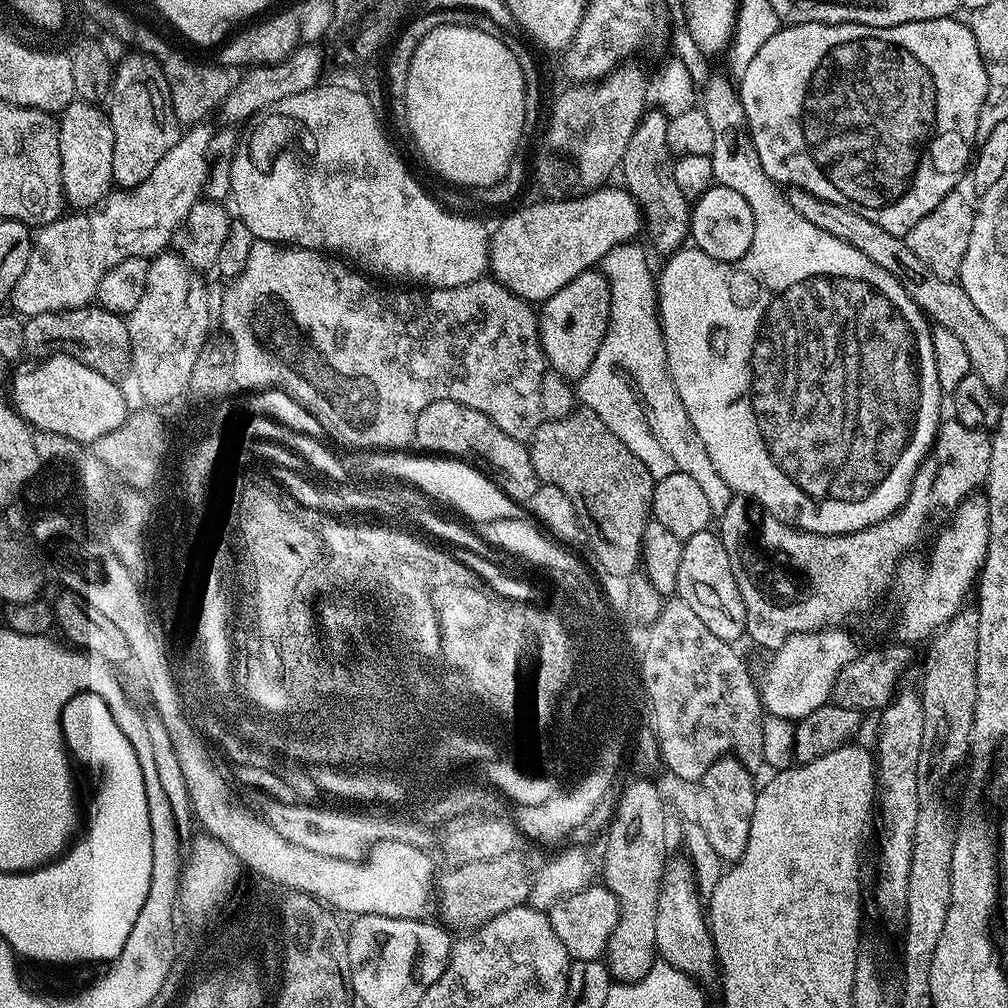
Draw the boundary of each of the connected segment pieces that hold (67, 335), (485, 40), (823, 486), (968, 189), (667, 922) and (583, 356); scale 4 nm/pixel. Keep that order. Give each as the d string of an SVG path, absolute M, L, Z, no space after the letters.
M85 306L82 308L67 308L61 312L47 312L37 316L29 316L24 320L26 330L25 353L30 357L50 358L58 348L75 352L73 360L90 366L90 370L98 370L106 378L119 381L120 376L128 376L132 363L132 347L128 333L128 321L99 306Z
M471 23L466 24L447 24L438 26L418 42L414 50L414 58L410 58L410 70L406 74L406 90L404 91L403 102L406 108L407 131L412 132L412 140L416 143L416 148L420 151L420 156L437 172L440 176L445 176L452 184L465 184L465 189L474 187L490 186L498 183L507 173L511 158L520 148L520 136L525 135L523 128L523 114L526 113L526 92L521 67L518 58L512 53L513 45L504 40L499 40L496 32L485 32L483 27L472 28Z
M728 80L713 82L711 81L703 87L702 107L706 118L710 118L710 127L714 130L714 150L711 158L715 183L721 188L733 188L735 192L742 194L742 198L746 198L746 202L752 211L752 241L748 253L742 259L732 263L722 262L718 258L710 258L710 254L706 254L702 249L695 246L685 246L679 252L673 252L665 259L668 261L665 262L664 269L658 272L656 298L660 318L660 334L664 336L670 378L678 390L678 398L682 398L682 406L686 406L686 414L690 414L690 422L694 426L698 438L702 438L702 446L706 446L706 454L710 454L710 462L714 462L714 468L718 470L718 474L722 474L726 486L730 486L733 493L747 496L749 500L756 501L767 512L774 514L782 522L791 524L793 528L798 528L802 532L813 532L819 536L837 536L838 534L857 532L863 528L869 528L871 524L877 524L888 516L893 516L906 502L914 474L918 470L920 463L928 457L928 452L932 449L932 443L936 441L936 431L938 431L942 423L942 415L940 416L942 393L938 386L938 366L934 366L934 346L932 345L930 321L925 316L924 311L916 305L914 298L910 298L910 294L906 294L906 290L901 284L893 276L886 274L886 270L874 266L874 262L870 262L870 258L866 258L866 254L862 254L862 250L854 250L854 246L850 246L850 242L842 242L842 238L834 238L834 234L826 234L826 230L820 230L818 226L806 222L806 218L802 218L802 214L794 211L788 204L787 195L782 191L781 185L769 178L762 170L762 164L758 162L758 156L752 145L752 138L748 135L747 120L740 105L740 94L734 87L733 81L732 84Z
M971 175L964 177L956 183L954 190L926 214L926 218L918 218L914 226L905 232L902 239L906 247L914 252L915 257L926 262L938 278L956 280L960 275L962 258L966 258L966 246L970 246L970 230L974 230L974 218L976 217L976 205L978 193Z
M695 875L690 878L690 884L661 884L660 897L658 898L658 922L654 926L654 938L659 959L665 964L673 964L674 967L695 976L697 981L705 982L718 972L716 959L716 944L712 941L712 929L706 915L706 904L700 900L700 888Z
M589 270L578 274L558 294L543 301L538 308L540 345L546 358L565 378L579 378L590 370L598 346L608 329L610 318L610 286L603 271Z

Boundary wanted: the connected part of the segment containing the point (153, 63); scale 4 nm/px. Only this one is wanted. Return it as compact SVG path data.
M136 52L121 64L119 61L112 78L111 100L112 108L107 109L107 114L114 126L112 179L117 189L136 188L150 178L154 166L162 162L162 154L166 154L182 135L182 126L174 114L166 74L159 59L155 55L143 56Z

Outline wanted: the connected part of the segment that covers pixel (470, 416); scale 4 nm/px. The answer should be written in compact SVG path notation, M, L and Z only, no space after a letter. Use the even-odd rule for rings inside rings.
M430 402L430 406L418 414L414 444L415 447L425 448L428 451L425 453L462 459L492 473L499 488L521 506L534 498L534 490L538 490L542 483L536 477L531 451L521 441L510 438L510 434L502 434L502 430L498 430L486 414L470 406L462 406L462 402Z

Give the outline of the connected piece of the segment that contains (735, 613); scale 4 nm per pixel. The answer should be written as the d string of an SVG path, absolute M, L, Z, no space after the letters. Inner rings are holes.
M705 530L694 534L683 541L682 563L678 566L679 593L682 600L706 622L710 634L718 634L718 638L729 642L736 639L749 627L750 614L744 605L742 594L738 590L738 582L734 582L734 570L730 570L730 558L726 554L726 546L722 546L719 535L715 531Z

